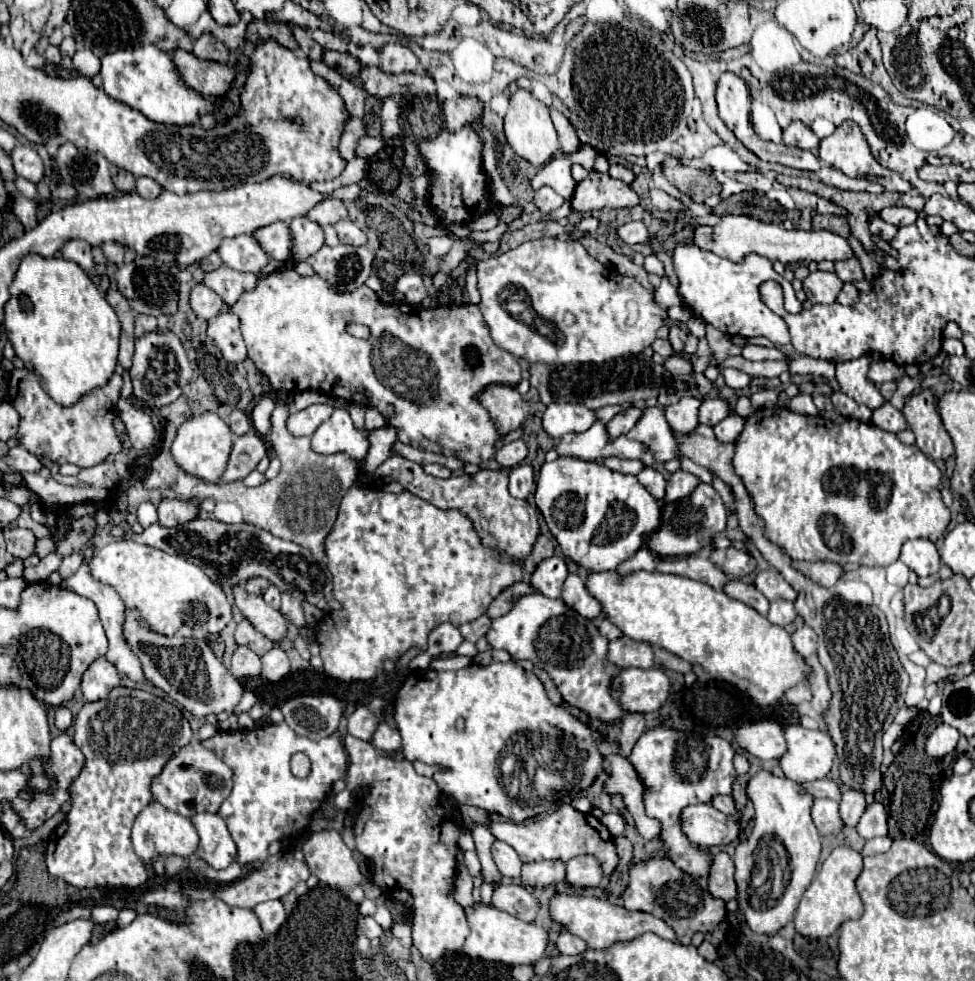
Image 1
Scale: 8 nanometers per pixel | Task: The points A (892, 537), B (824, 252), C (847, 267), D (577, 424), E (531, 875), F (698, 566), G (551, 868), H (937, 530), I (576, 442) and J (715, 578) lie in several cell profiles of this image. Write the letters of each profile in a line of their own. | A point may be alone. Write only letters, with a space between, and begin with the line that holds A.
A H
B
C
D
E G
F J
I

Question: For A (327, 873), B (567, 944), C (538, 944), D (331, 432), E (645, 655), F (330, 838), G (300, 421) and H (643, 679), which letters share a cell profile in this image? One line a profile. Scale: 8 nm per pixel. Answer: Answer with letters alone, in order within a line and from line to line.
A F
B
C
D
E
G
H

